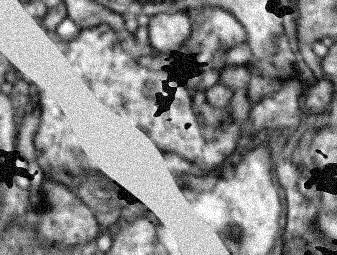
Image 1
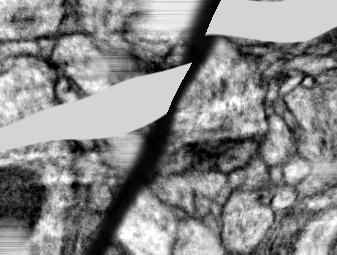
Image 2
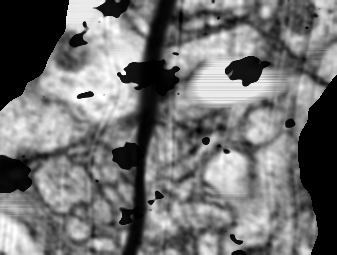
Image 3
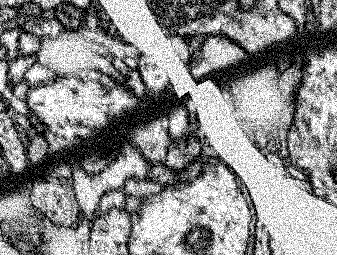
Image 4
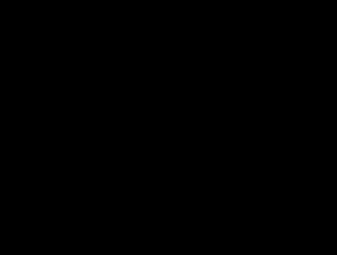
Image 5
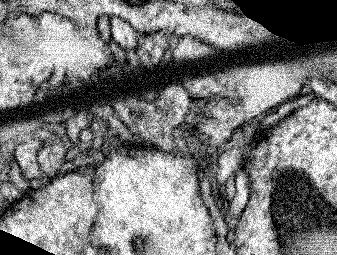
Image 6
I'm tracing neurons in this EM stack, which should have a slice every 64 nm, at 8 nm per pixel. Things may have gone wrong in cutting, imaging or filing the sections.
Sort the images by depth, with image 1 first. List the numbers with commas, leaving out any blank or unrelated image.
1, 4, 2, 3, 6

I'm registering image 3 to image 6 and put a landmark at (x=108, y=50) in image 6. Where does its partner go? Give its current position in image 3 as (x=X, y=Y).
(x=183, y=248)

